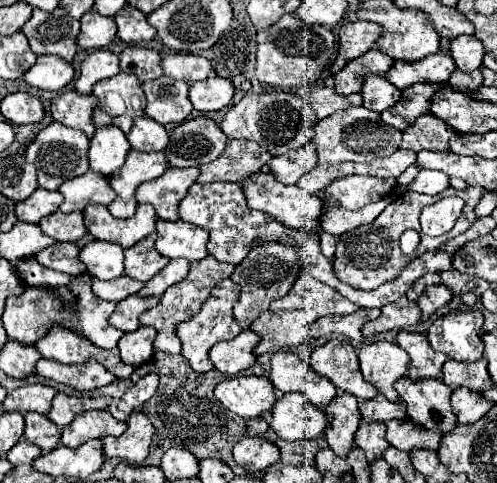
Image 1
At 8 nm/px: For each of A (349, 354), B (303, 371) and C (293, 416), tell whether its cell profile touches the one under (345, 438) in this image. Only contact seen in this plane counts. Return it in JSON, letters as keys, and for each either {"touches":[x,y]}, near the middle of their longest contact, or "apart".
{"A":{"touches":[350,394]},"B":{"touches":[331,400]},"C":{"touches":[326,420]}}

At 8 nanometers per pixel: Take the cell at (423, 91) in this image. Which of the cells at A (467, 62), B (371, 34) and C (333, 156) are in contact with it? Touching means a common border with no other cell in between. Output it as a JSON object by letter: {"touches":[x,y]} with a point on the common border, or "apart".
{"A":"apart","B":"apart","C":{"touches":[389,124]}}

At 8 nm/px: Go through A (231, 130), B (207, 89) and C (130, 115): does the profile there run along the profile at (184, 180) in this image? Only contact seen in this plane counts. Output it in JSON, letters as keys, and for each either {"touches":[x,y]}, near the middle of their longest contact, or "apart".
{"A":"apart","B":"apart","C":"apart"}

